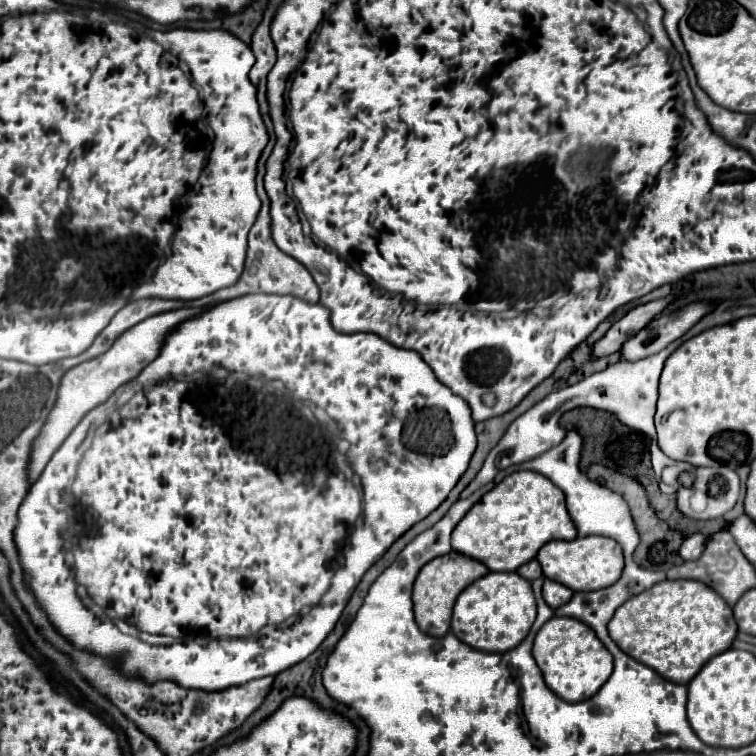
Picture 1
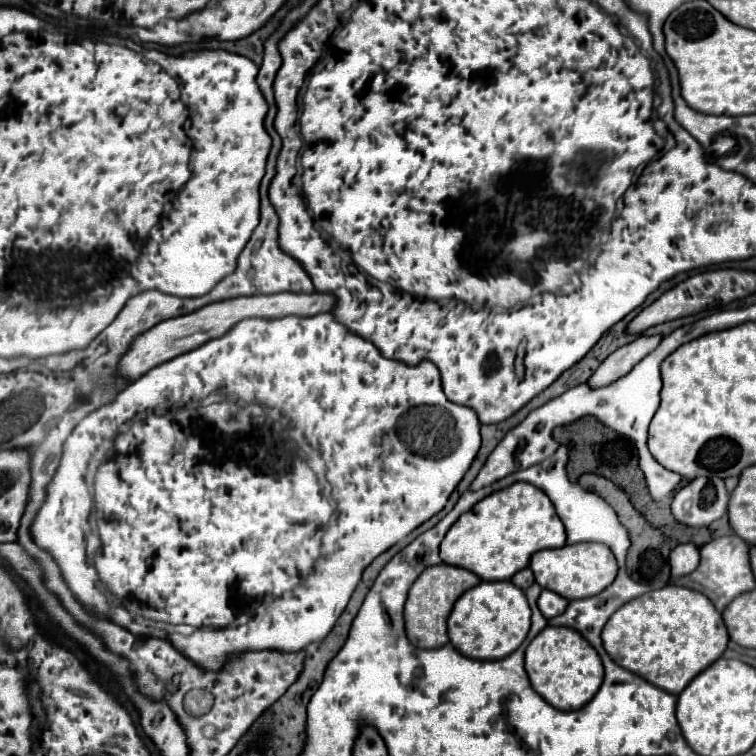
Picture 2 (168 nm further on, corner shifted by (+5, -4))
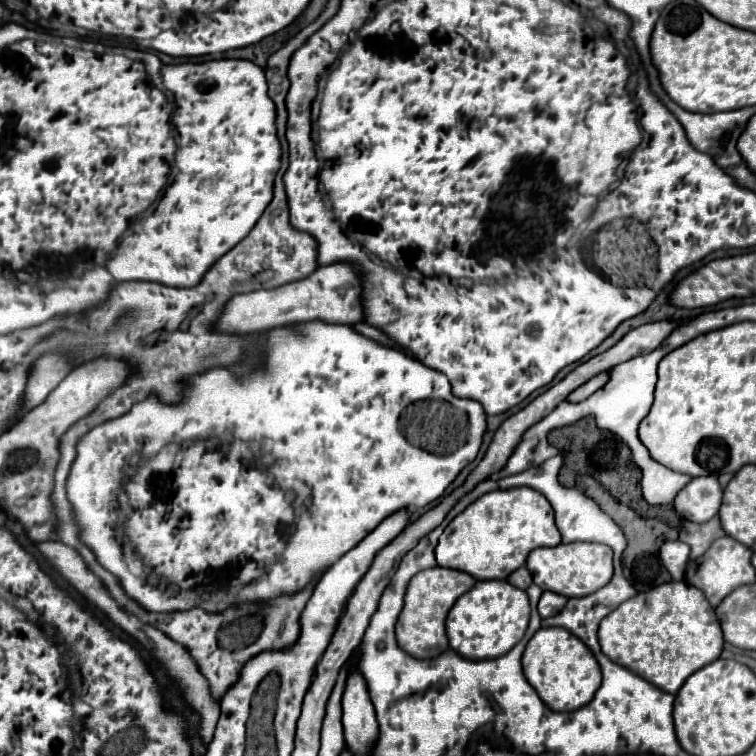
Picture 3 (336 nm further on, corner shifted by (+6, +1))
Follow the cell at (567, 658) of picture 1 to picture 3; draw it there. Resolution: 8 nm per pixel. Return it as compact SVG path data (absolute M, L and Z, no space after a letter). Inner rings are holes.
M540 628L528 642L522 658L524 676L540 700L554 712L572 712L590 702L600 688L600 668L592 652L566 628Z

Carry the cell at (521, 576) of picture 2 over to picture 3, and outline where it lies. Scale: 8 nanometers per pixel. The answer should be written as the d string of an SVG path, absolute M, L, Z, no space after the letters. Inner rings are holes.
M518 568L516 572L512 572L510 576L508 576L508 582L510 584L514 584L516 588L522 588L522 590L526 590L530 584L532 584L532 576L530 576L530 572L528 572L528 568Z

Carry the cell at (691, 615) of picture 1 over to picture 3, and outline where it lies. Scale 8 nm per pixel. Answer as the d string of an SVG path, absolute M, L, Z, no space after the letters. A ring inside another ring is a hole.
M666 582L622 602L614 612L610 612L610 616L606 616L600 622L598 640L600 640L602 652L612 662L622 664L630 672L642 676L646 682L658 686L660 690L668 694L676 694L690 674L714 662L720 656L724 646L724 636L722 636L714 608L710 606L710 602L704 598L704 594L698 588L686 582Z

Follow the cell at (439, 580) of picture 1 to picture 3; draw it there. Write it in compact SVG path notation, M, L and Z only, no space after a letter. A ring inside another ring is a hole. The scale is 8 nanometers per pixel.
M440 566L418 572L408 584L408 590L404 596L404 608L402 608L400 618L396 622L398 646L406 654L420 658L420 660L434 658L434 656L446 652L448 650L448 638L444 632L446 614L452 608L452 604L458 600L458 596L468 592L474 586L474 582L476 580L466 572L440 568Z

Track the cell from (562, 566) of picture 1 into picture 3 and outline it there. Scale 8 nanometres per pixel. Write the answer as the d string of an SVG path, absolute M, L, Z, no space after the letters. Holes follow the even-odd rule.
M572 542L558 544L554 548L536 548L526 560L526 568L534 576L534 584L542 590L562 594L566 598L580 598L606 586L612 578L612 550L604 544Z

